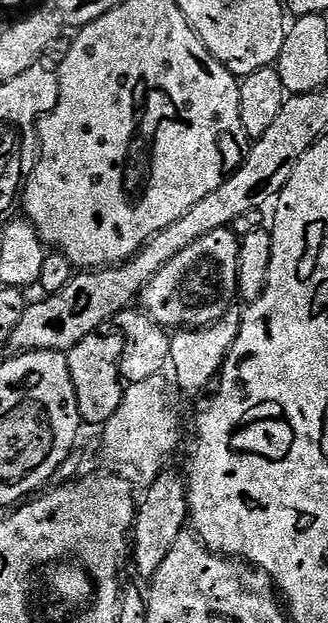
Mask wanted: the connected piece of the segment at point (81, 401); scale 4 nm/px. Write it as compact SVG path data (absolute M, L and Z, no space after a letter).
M99 332L90 334L80 344L76 344L68 352L66 363L72 376L72 384L76 392L76 404L78 415L82 417L83 423L88 427L101 427L120 408L120 400L124 383L120 372L120 360L124 352L122 336L117 332Z

